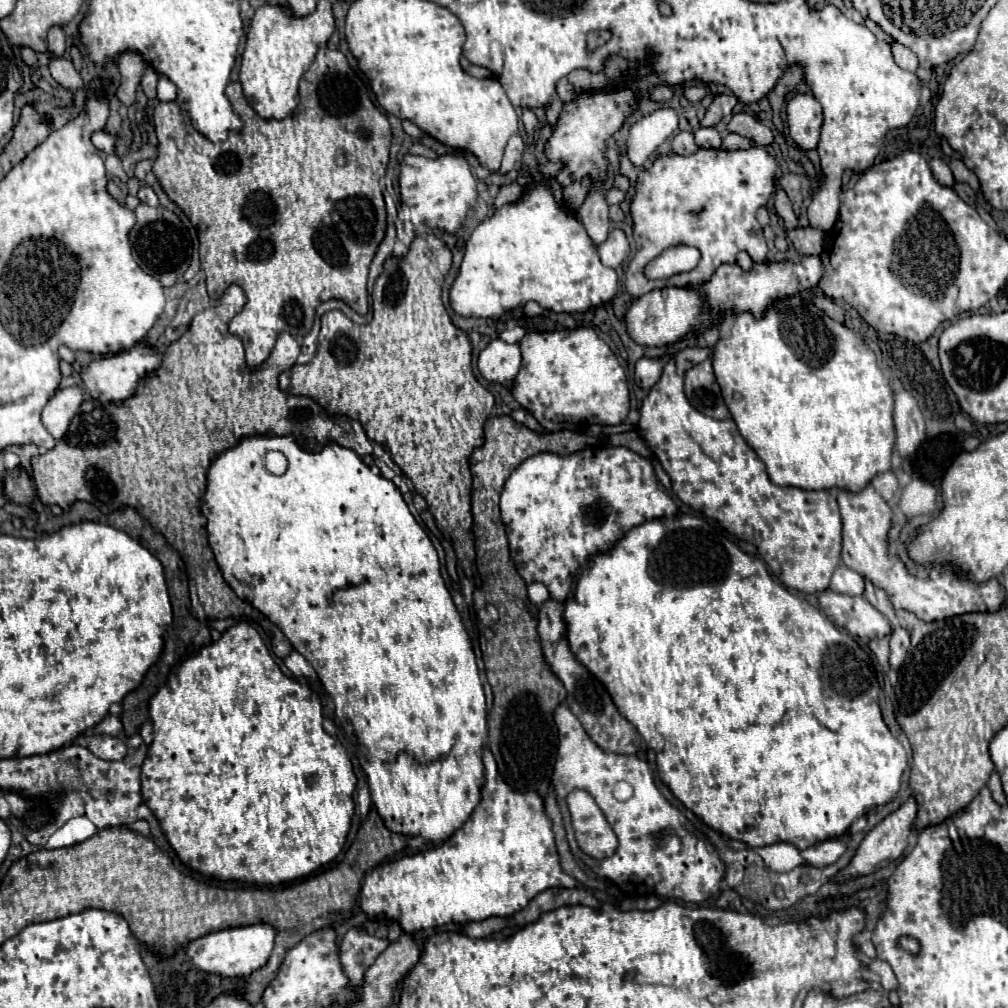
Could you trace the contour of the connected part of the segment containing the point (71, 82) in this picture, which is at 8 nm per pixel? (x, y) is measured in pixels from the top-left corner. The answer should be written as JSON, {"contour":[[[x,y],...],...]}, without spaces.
{"contour":[[[65,59],[65,61],[49,61],[49,70],[52,72],[52,78],[66,90],[82,90],[84,84],[82,84],[82,78],[80,74],[74,70],[74,65],[71,60]]]}

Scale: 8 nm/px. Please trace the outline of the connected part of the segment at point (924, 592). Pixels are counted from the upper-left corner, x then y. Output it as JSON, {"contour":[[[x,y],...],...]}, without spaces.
{"contour":[[[870,484],[860,492],[838,490],[838,506],[842,512],[842,564],[868,578],[874,586],[886,590],[896,608],[906,608],[916,614],[916,618],[932,622],[968,612],[992,612],[1002,606],[1004,594],[998,580],[990,580],[982,586],[968,580],[960,582],[948,568],[938,568],[938,574],[918,578],[910,576],[896,556],[888,556],[886,534],[892,526],[892,510]]]}

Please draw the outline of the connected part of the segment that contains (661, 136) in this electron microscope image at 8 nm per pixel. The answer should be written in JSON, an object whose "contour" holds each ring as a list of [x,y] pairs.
{"contour":[[[658,108],[642,120],[634,122],[628,130],[626,154],[634,166],[642,166],[644,160],[678,128],[678,114],[674,108]]]}

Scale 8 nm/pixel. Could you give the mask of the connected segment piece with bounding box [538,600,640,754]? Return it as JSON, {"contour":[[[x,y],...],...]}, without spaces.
{"contour":[[[546,600],[540,606],[540,616],[538,616],[538,634],[540,634],[540,642],[542,642],[542,652],[544,658],[548,662],[548,666],[552,668],[552,672],[562,680],[566,692],[568,692],[568,704],[570,710],[574,712],[574,716],[584,724],[584,730],[588,732],[588,736],[600,746],[604,748],[604,752],[616,752],[616,754],[634,754],[638,750],[638,740],[640,736],[636,734],[636,728],[624,718],[620,716],[620,712],[616,710],[610,694],[606,692],[606,688],[602,684],[596,682],[596,678],[576,662],[574,654],[568,648],[566,642],[566,632],[564,632],[564,622],[562,622],[562,610],[564,604],[556,602],[556,600]]]}

